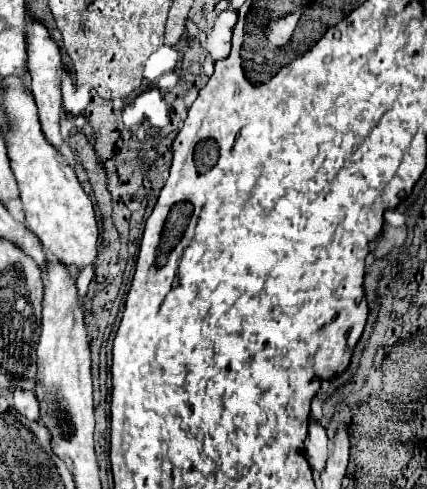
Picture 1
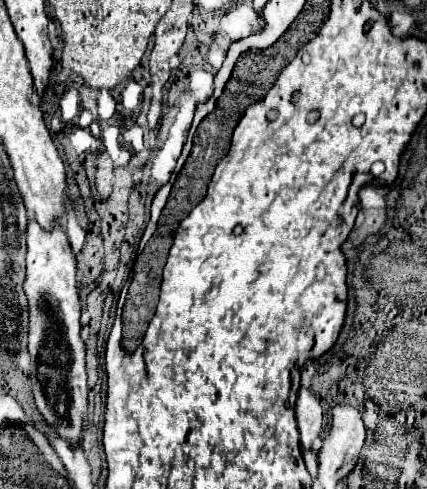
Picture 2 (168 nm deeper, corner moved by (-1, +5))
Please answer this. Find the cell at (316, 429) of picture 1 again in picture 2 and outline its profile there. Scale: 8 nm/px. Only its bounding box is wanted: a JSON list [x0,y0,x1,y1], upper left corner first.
[296,387,324,449]

